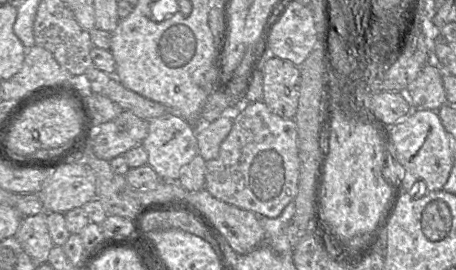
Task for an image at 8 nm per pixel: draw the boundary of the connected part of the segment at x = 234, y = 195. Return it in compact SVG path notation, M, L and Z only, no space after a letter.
M261 100L244 102L233 112L233 125L221 143L217 158L206 162L204 188L216 199L237 208L253 212L257 216L277 218L291 203L298 192L299 157L298 132L294 119L285 119L274 114Z

